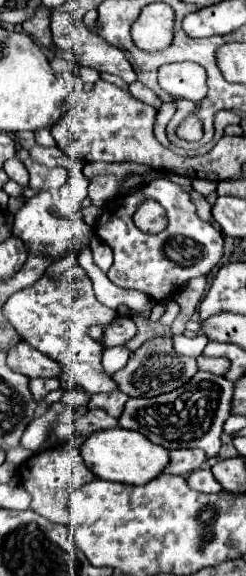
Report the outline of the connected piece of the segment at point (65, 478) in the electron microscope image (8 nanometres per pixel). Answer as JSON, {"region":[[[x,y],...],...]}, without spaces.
{"region":[[[76,437],[74,441],[66,441],[62,445],[56,445],[48,451],[42,453],[34,453],[28,461],[24,461],[20,465],[22,469],[22,485],[24,489],[32,495],[32,509],[46,517],[52,523],[62,523],[66,527],[70,527],[70,513],[66,511],[66,503],[70,499],[70,495],[74,493],[74,489],[94,481],[96,477],[92,475],[92,471],[84,465],[82,455],[80,455],[80,443],[84,441],[84,437]]]}

